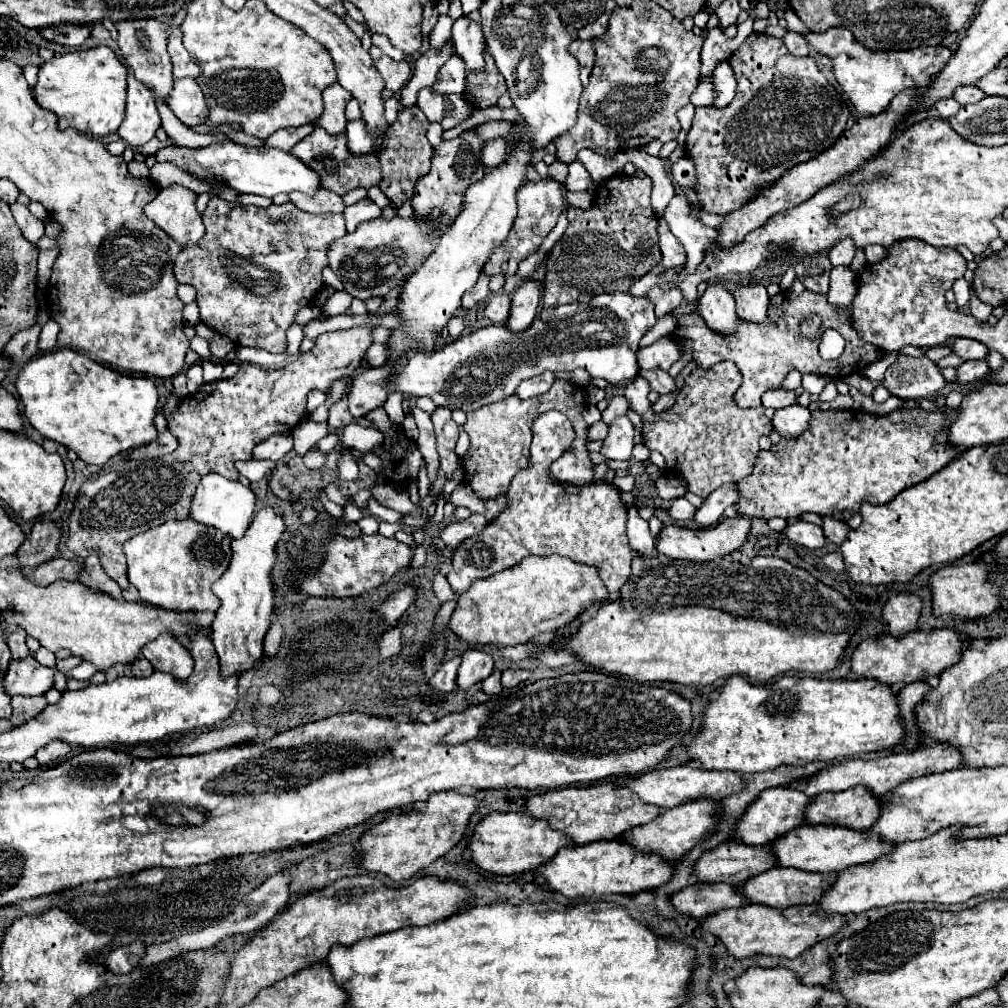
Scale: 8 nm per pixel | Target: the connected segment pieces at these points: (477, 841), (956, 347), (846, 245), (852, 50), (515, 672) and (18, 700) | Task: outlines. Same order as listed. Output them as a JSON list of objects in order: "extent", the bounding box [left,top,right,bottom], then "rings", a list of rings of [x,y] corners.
[{"extent":[467,811,573,875],"rings":[[[493,811],[487,817],[483,817],[473,829],[471,839],[467,843],[473,855],[473,863],[477,863],[477,867],[493,875],[513,875],[533,871],[545,861],[549,861],[561,847],[569,845],[573,845],[573,841],[565,833],[551,829],[549,823],[543,819],[533,819],[523,813],[499,813],[499,811]]]},{"extent":[951,337,989,361],"rings":[[[957,337],[951,341],[953,345],[953,353],[963,357],[965,361],[969,359],[985,359],[989,355],[989,347],[983,347],[983,343],[975,341],[975,339],[967,339],[967,337]]]},{"extent":[829,239,855,267],"rings":[[[841,239],[837,245],[833,245],[829,249],[829,259],[831,259],[831,265],[837,267],[837,265],[849,265],[853,255],[855,255],[855,245],[851,243],[851,239]]]},{"extent":[805,27,951,115],"rings":[[[831,27],[825,33],[807,33],[805,39],[815,51],[831,57],[833,73],[859,115],[877,115],[891,103],[895,95],[903,93],[905,89],[925,87],[951,57],[951,51],[945,45],[919,47],[909,51],[871,51],[859,45],[853,33],[845,27]]]},{"extent":[501,669,531,689],"rings":[[[507,669],[507,671],[503,671],[503,679],[501,679],[501,683],[503,683],[503,687],[511,689],[511,687],[515,687],[517,683],[527,681],[529,677],[531,677],[531,673],[525,671],[525,669]]]},{"extent":[11,695,47,727],"rings":[[[15,695],[13,701],[13,717],[11,723],[17,727],[21,723],[27,723],[27,719],[33,719],[43,707],[47,707],[45,697],[25,697],[25,695]]]}]

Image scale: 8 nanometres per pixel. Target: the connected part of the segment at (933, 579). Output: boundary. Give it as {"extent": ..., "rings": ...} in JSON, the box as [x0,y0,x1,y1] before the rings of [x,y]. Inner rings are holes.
{"extent":[929,563,999,619],"rings":[[[969,563],[969,565],[947,565],[929,577],[929,589],[933,597],[933,615],[947,619],[977,619],[993,613],[999,607],[999,591],[987,581],[989,565]]]}

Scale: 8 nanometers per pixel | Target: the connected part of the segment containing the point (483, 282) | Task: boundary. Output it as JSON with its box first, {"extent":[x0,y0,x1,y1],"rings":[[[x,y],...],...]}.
{"extent":[461,273,489,311],"rings":[[[481,273],[477,285],[475,285],[469,293],[463,295],[463,299],[461,299],[461,309],[465,309],[465,311],[471,309],[471,307],[477,305],[479,301],[483,301],[487,295],[489,295],[489,279],[485,279],[485,275]]]}

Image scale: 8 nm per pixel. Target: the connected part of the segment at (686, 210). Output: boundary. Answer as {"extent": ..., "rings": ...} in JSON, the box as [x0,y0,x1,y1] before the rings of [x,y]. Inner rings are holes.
{"extent":[659,193,717,291],"rings":[[[677,193],[671,199],[663,217],[669,223],[673,235],[683,243],[683,247],[687,251],[687,265],[683,267],[683,271],[677,273],[673,281],[665,281],[659,285],[667,291],[667,289],[677,287],[679,279],[685,279],[685,275],[689,275],[693,269],[697,269],[697,265],[703,261],[705,247],[715,241],[717,231],[711,227],[705,227],[697,217],[691,215],[691,205],[683,193]]]}

